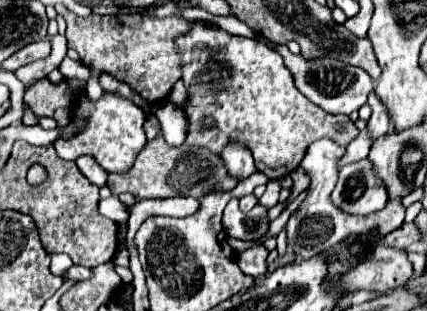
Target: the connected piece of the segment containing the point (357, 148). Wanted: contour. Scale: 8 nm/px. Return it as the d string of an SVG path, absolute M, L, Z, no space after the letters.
M360 130L358 138L356 138L352 144L348 144L348 148L346 148L346 156L342 158L342 164L340 164L338 168L342 168L344 164L350 164L350 162L354 162L354 160L362 160L362 158L366 158L368 152L370 152L370 146L372 146L372 140L370 140L368 130Z

